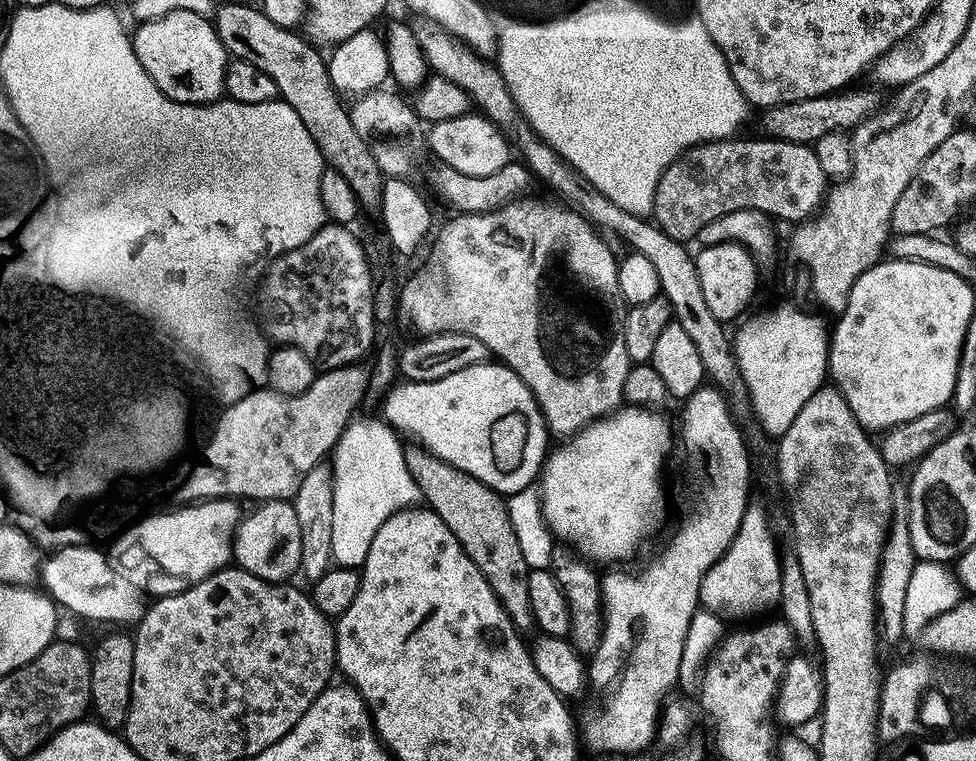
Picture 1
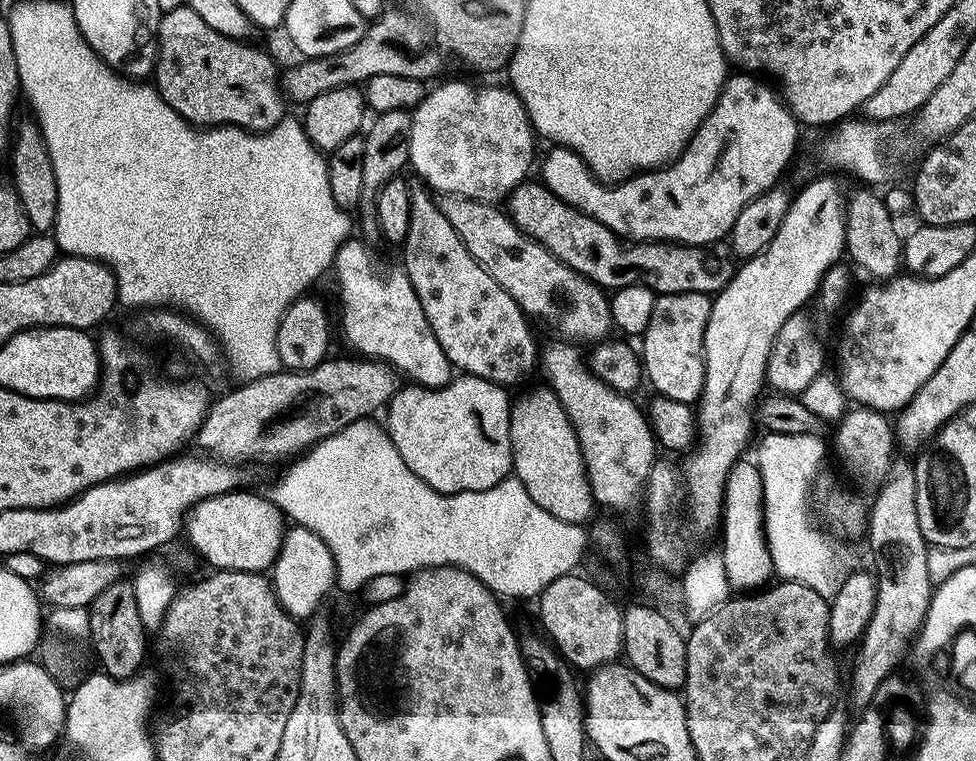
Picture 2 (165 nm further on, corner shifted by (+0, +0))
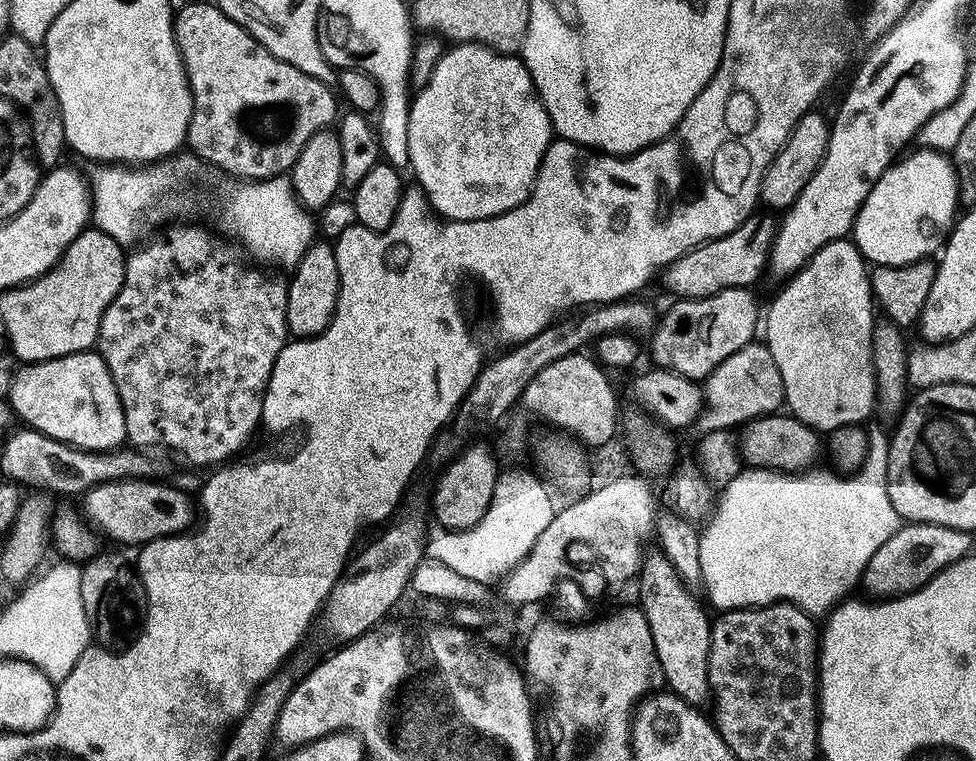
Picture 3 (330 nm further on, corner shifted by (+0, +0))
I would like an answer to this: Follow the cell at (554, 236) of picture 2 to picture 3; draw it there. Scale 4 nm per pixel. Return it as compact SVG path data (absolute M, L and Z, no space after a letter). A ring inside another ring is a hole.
M753 214L742 221L730 234L708 240L705 244L691 248L682 258L663 269L664 284L673 292L673 297L697 300L703 296L713 296L727 288L753 287L752 283L768 268L768 256L772 253L772 243L776 240L778 227L775 215Z

